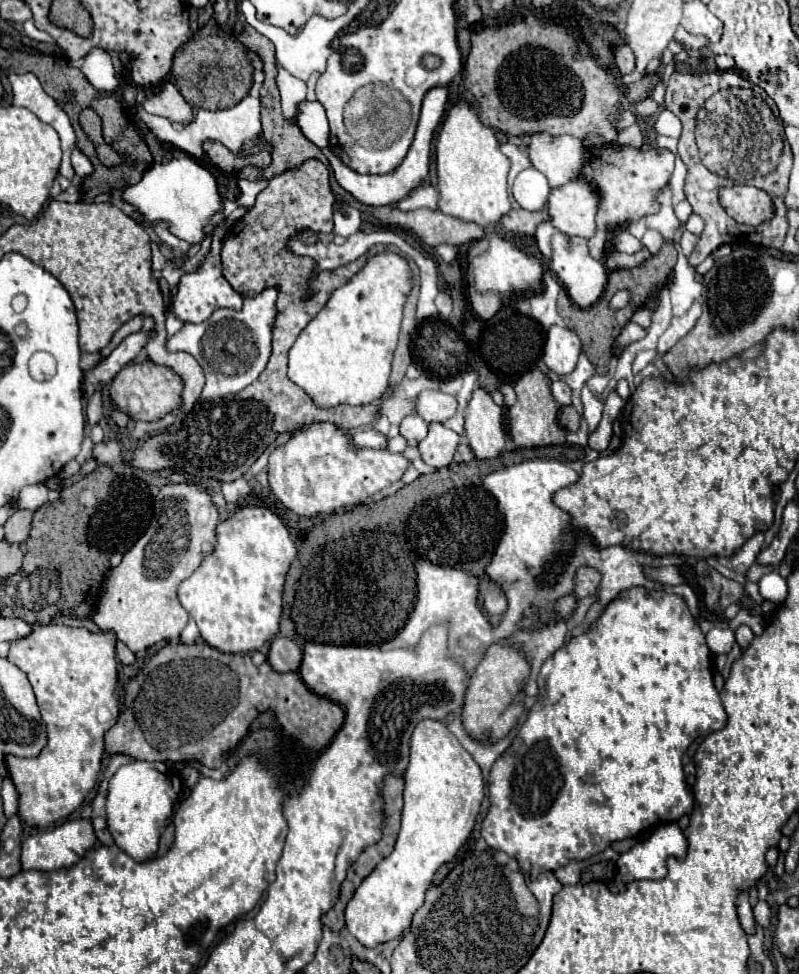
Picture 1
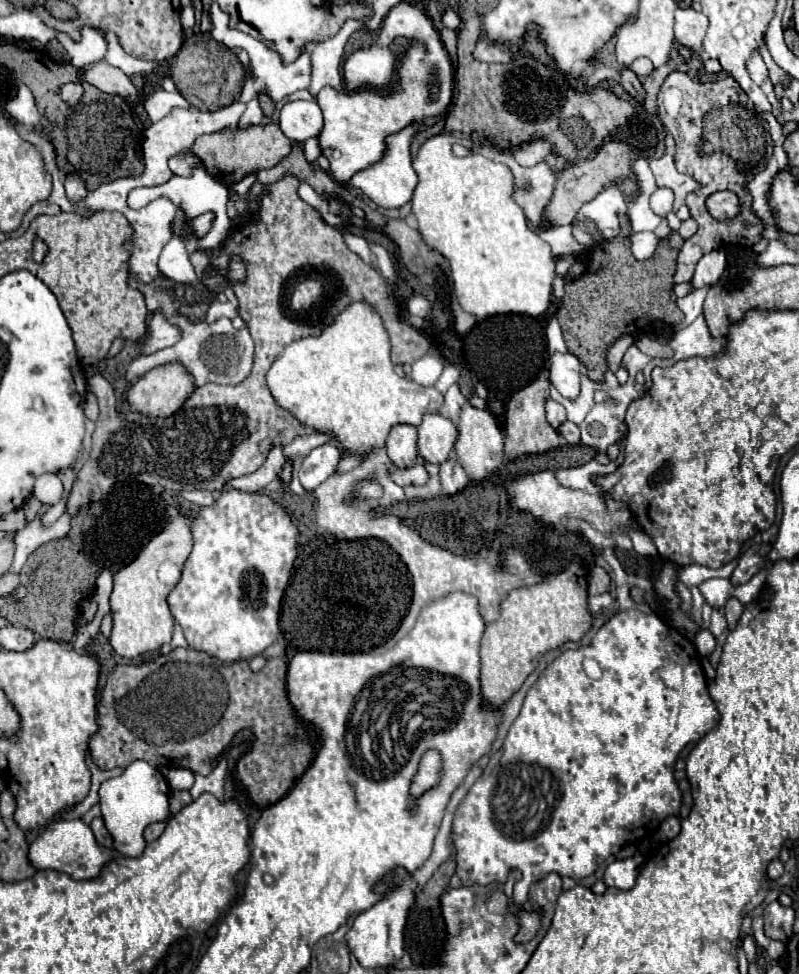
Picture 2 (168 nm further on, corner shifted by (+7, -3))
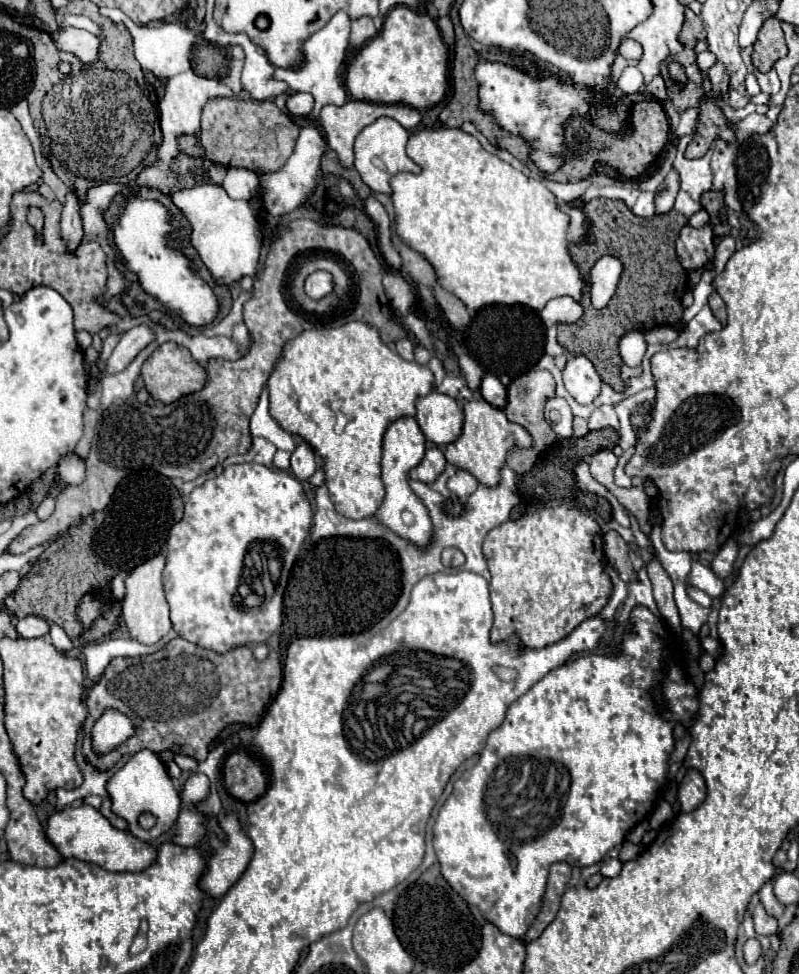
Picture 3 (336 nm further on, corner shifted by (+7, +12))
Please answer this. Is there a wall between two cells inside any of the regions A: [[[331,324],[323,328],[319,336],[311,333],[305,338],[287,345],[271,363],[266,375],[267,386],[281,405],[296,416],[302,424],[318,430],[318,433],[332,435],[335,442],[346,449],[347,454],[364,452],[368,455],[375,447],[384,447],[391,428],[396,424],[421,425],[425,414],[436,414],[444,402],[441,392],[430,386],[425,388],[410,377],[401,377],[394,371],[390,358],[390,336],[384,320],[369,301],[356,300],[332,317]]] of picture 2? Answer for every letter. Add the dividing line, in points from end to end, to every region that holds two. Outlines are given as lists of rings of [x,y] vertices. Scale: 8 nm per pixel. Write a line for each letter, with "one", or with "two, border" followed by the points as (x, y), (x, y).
A: one

